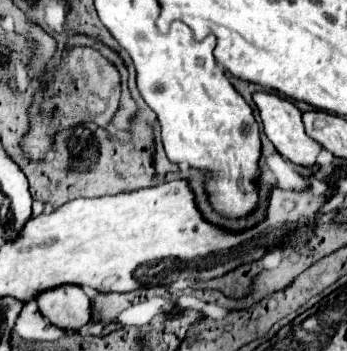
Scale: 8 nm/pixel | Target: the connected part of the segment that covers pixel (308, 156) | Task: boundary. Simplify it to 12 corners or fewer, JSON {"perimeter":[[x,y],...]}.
{"perimeter":[[255,92],[263,132],[281,156],[315,164],[319,144],[305,134],[291,100]]}

